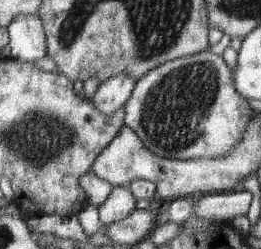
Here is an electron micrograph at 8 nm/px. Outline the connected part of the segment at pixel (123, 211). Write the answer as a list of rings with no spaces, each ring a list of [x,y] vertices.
[[[129,185],[115,186],[110,193],[110,197],[98,206],[100,227],[107,227],[115,221],[129,217],[131,212],[137,209],[136,201],[137,199],[131,193]]]

